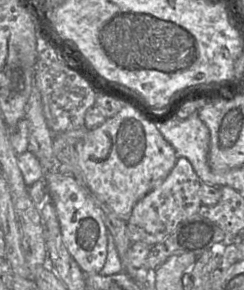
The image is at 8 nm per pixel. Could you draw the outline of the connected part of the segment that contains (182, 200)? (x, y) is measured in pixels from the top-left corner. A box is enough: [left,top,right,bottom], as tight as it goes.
[126,157,202,246]

